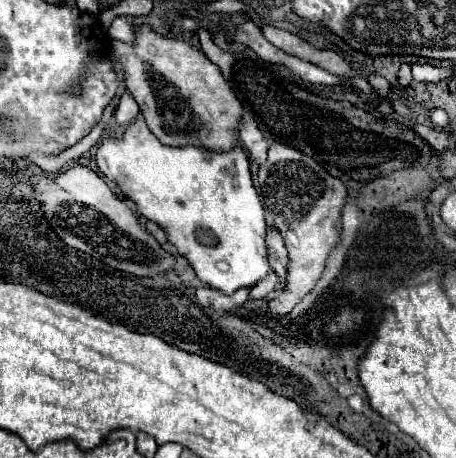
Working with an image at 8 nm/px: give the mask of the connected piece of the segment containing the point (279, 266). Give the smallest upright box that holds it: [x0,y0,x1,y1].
[266,225,288,283]

